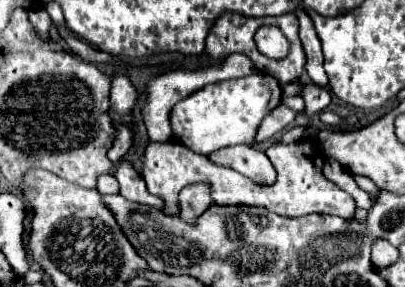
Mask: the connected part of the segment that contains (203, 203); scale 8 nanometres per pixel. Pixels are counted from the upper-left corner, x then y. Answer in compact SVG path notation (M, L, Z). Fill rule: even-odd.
M192 184L180 192L180 208L184 216L184 222L196 224L198 216L212 204L210 194L208 194L208 184Z

